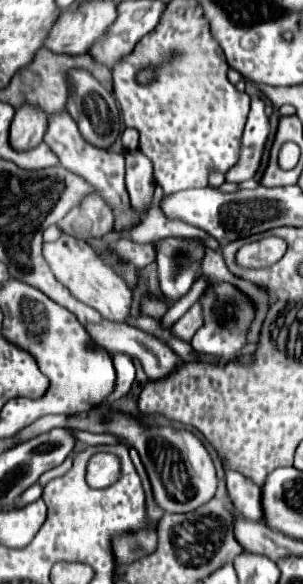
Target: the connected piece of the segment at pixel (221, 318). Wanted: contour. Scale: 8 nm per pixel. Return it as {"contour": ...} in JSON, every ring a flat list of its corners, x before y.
{"contour":[[214,283,214,285,206,287,206,291,200,295,198,303,202,305,204,325,196,331,196,335,190,341,194,351,222,357,228,363,234,361,238,351,246,347,246,335,256,317,256,307,254,307,252,299,244,291,234,287,232,283]]}

